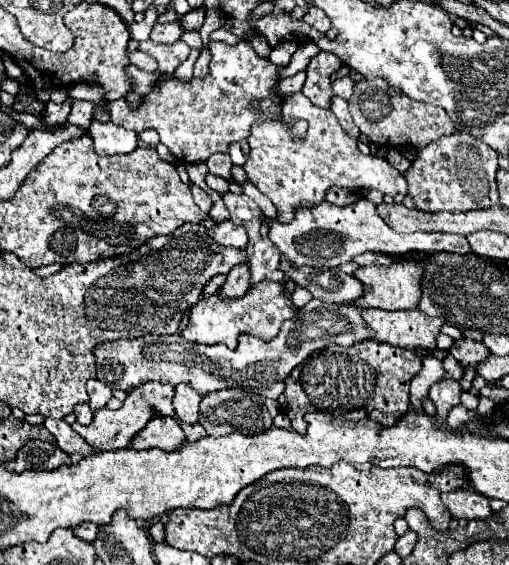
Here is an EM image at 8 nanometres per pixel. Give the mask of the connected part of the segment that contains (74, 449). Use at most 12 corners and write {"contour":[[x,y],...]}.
{"contour":[[46,419],[44,427],[68,455],[96,453],[64,419]]}

